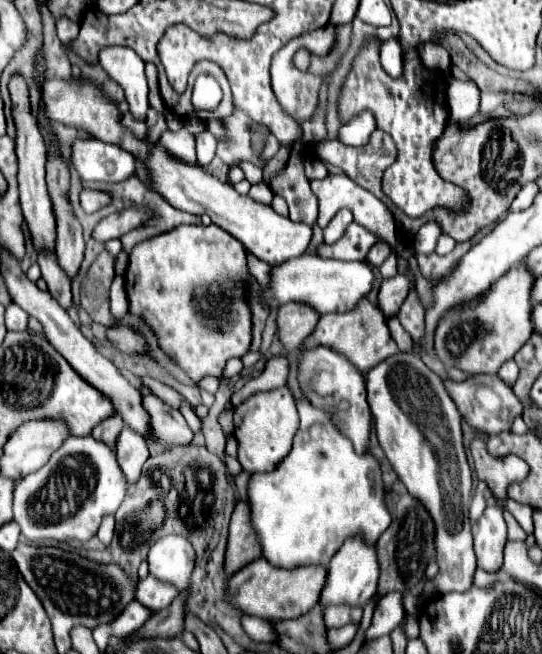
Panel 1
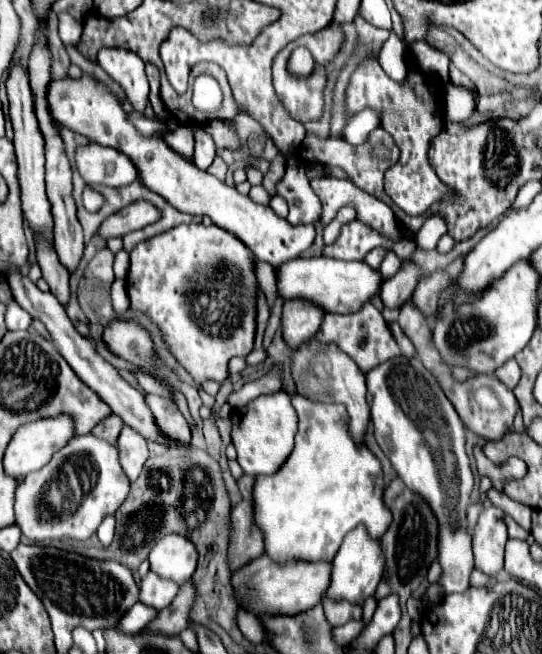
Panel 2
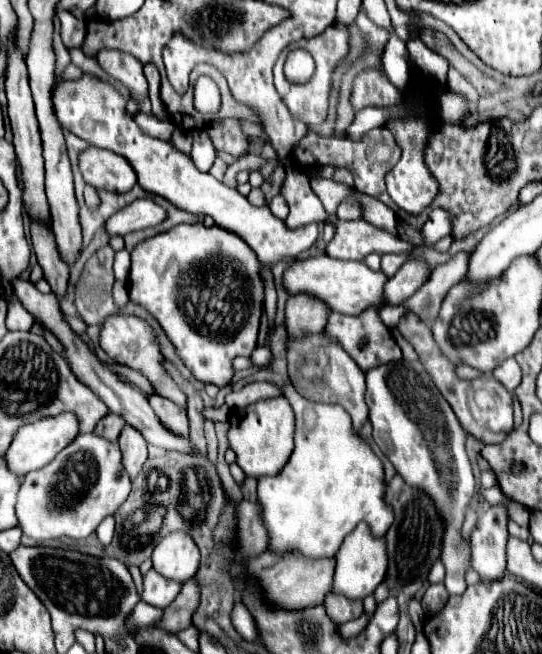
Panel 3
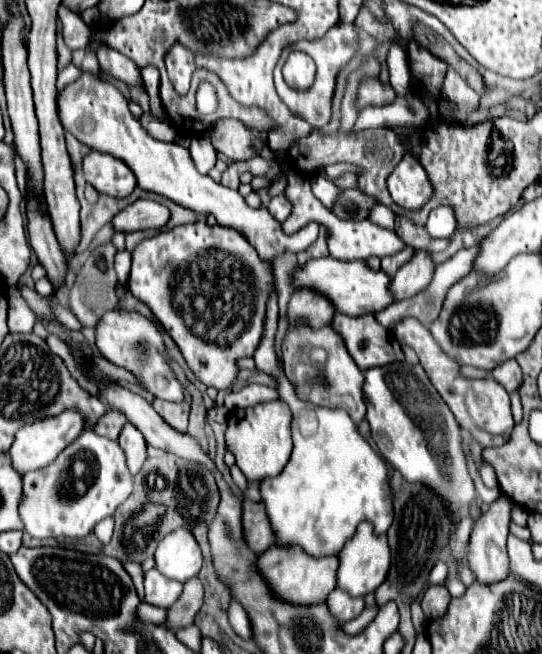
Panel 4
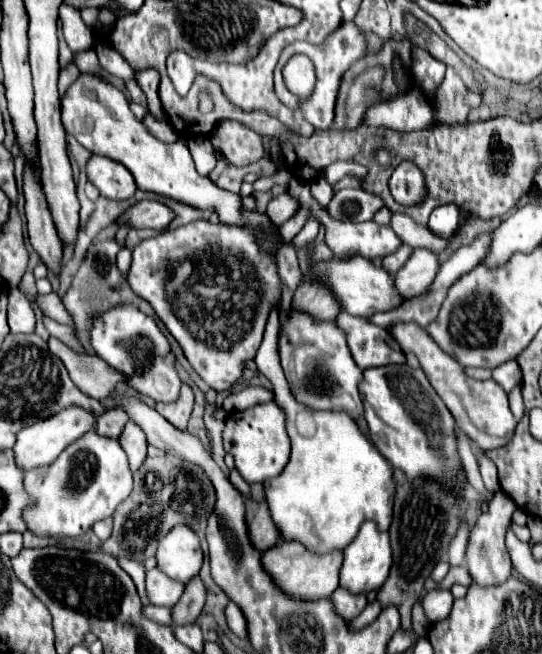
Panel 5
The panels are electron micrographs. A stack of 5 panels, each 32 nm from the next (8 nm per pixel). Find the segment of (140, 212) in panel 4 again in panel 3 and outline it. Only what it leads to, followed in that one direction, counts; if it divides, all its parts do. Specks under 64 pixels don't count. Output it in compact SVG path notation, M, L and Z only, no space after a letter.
M136 200L130 206L122 208L120 212L116 212L108 222L106 222L106 230L110 232L110 236L114 234L128 234L128 232L136 232L136 230L144 230L150 226L158 226L166 220L166 210L162 206L158 206L152 200Z

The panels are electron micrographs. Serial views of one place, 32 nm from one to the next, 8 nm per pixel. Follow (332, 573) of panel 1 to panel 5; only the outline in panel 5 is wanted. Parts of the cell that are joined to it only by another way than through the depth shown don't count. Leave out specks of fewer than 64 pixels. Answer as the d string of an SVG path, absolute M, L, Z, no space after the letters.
M364 522L358 536L344 548L344 564L340 570L340 586L348 588L352 594L370 592L380 588L388 578L392 566L392 548L388 540L388 532L380 532L376 522Z

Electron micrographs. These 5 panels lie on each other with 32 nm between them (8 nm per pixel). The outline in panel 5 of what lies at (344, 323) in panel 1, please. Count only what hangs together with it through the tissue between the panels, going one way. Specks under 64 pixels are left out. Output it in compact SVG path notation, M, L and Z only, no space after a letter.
M348 316L348 346L362 370L406 362L402 348L390 332L374 326L368 318Z

